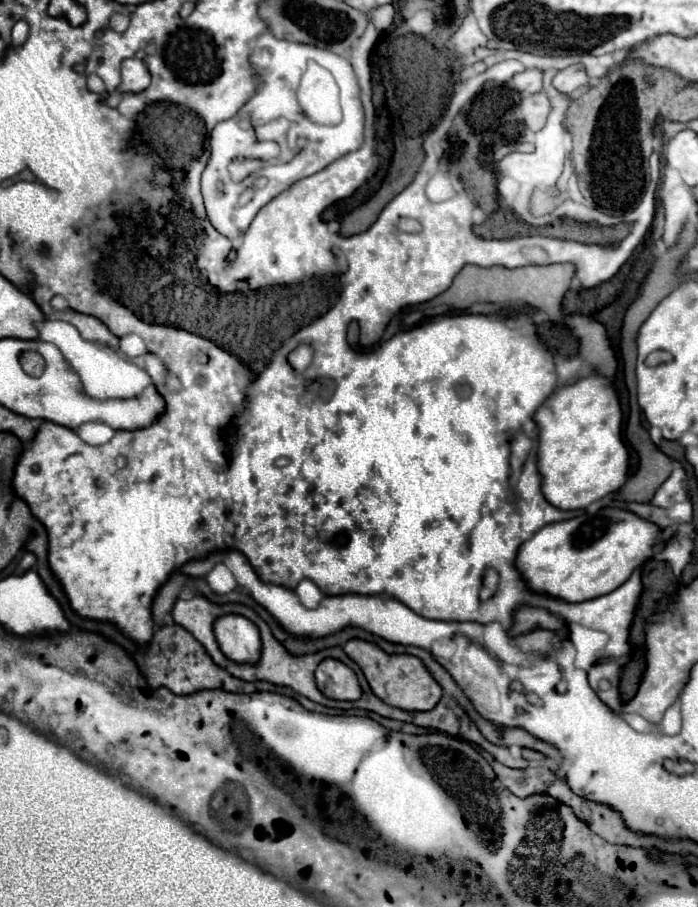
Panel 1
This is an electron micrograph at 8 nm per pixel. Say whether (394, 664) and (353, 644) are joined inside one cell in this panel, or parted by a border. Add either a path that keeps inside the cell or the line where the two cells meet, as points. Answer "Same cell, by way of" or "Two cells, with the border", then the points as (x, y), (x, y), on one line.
Same cell, by way of (383, 661)

